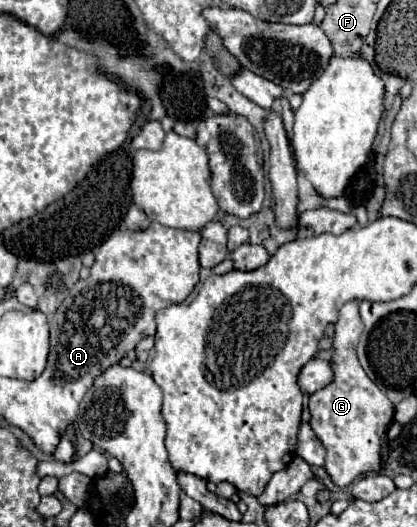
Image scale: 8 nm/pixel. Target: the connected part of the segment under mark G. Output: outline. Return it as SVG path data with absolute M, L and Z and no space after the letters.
M358 300L342 306L334 334L334 382L310 396L310 426L326 448L326 472L340 488L350 486L356 478L380 470L380 440L394 420L394 404L366 376L358 358L356 344L362 336L362 318Z

